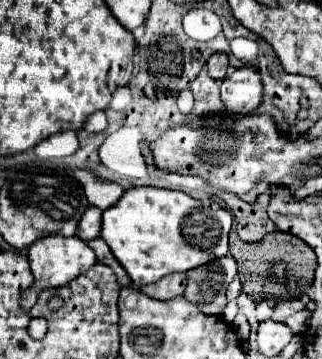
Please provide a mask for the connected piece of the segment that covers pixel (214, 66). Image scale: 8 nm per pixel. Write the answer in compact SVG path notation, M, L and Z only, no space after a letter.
M214 53L210 59L208 59L208 63L206 63L206 67L208 67L208 75L212 77L212 79L224 79L226 77L226 73L228 73L228 55L226 53Z

